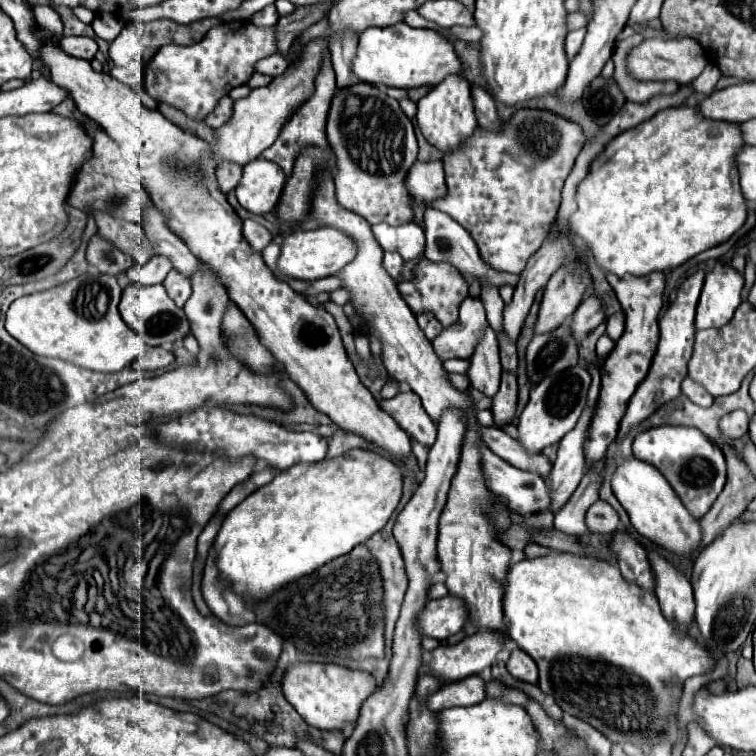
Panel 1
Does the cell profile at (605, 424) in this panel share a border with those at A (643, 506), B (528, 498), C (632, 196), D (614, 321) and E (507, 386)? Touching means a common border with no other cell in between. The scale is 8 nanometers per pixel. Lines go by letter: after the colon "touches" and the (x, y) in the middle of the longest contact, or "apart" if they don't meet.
A: apart
B: apart
C: touches (634, 275)
D: touches (623, 326)
E: apart

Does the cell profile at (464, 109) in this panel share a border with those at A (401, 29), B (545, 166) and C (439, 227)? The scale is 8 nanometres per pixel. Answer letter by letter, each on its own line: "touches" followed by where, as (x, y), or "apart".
A: touches (444, 78)
B: touches (463, 142)
C: apart

